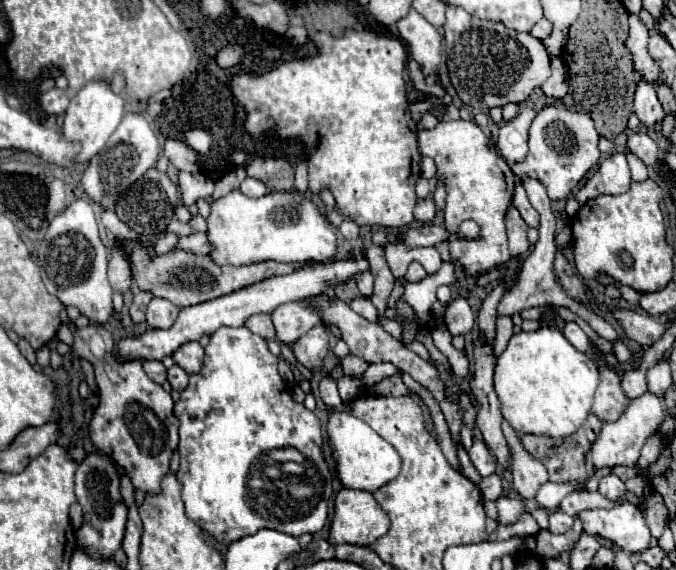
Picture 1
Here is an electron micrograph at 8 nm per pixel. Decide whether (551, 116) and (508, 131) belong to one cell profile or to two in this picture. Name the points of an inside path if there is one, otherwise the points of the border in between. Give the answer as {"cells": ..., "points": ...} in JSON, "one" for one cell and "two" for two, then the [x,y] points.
{"cells":"two","points":[[511,167],[516,163],[523,162],[527,157],[528,133],[539,110]]}

